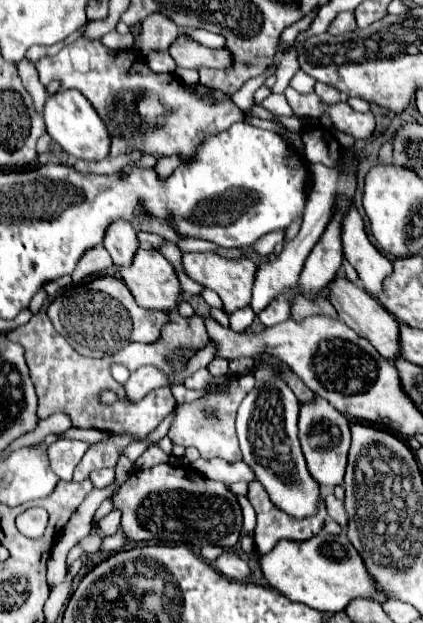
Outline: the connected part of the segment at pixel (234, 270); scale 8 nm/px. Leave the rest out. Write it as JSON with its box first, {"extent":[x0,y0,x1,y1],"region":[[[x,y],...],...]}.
{"extent":[182,253,258,313],"region":[[[184,253],[182,265],[184,265],[184,271],[188,273],[188,277],[192,277],[198,283],[204,283],[206,287],[210,287],[218,293],[226,313],[234,313],[236,309],[244,309],[250,305],[250,291],[254,287],[254,279],[256,279],[256,271],[258,271],[258,267],[252,261],[248,261],[248,259],[228,261],[224,257],[218,257],[216,253]]]}

